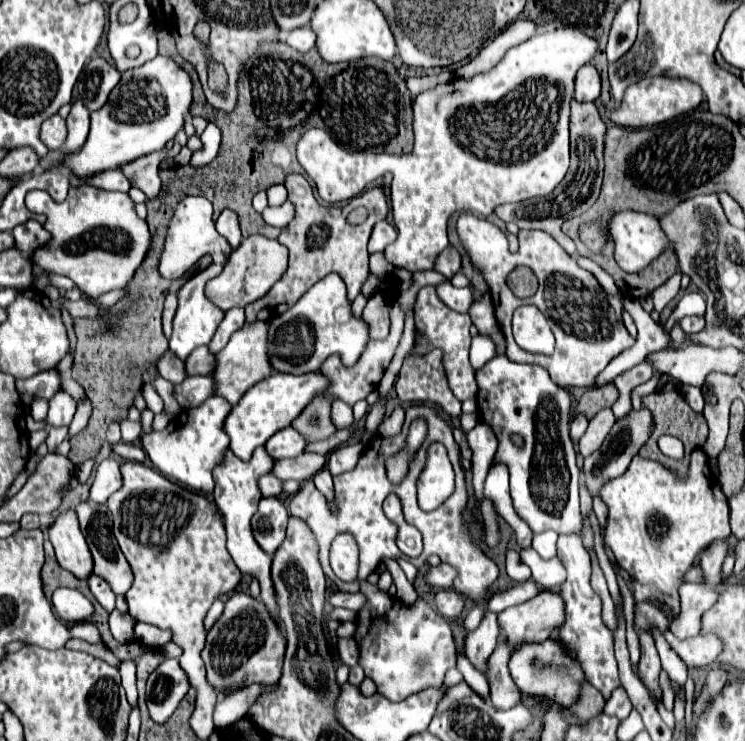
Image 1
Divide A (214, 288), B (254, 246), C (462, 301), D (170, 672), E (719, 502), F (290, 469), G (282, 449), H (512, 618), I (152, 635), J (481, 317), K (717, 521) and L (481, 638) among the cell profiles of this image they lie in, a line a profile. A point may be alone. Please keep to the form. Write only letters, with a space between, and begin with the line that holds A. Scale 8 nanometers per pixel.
A B
C
D
E K
F
G
H
I
J
L

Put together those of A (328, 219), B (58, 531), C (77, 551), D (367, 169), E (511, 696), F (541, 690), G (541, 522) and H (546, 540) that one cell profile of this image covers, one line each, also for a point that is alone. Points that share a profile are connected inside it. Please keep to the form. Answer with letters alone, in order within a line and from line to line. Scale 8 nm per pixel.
A
B C
D
E
F
G
H

